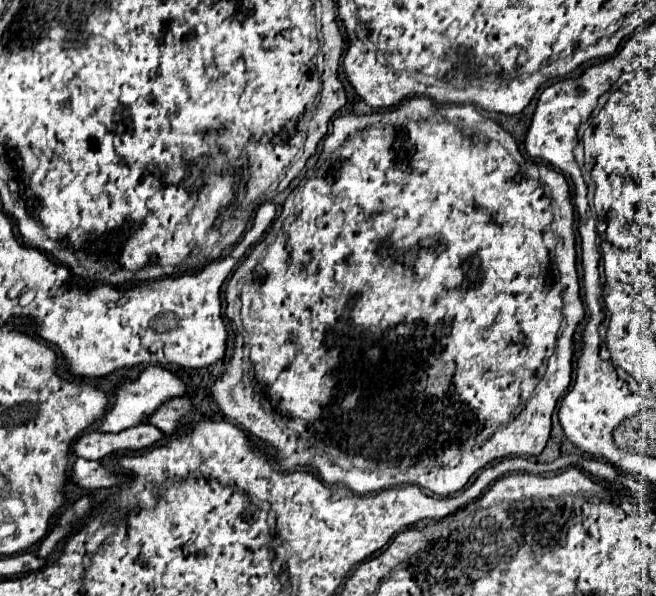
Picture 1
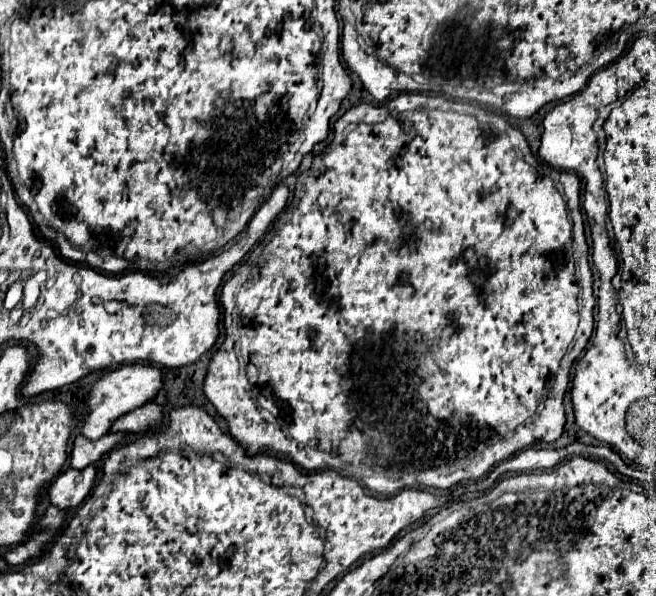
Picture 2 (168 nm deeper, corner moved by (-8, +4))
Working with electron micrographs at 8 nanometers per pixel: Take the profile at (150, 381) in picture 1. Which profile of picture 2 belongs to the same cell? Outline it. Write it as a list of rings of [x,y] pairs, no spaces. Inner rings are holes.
[[[125,364],[125,366],[119,366],[111,372],[107,372],[101,380],[97,380],[93,384],[93,390],[91,390],[91,396],[89,396],[89,414],[87,414],[87,420],[83,424],[83,436],[87,436],[89,440],[97,440],[101,438],[103,434],[107,434],[113,426],[113,422],[139,408],[141,404],[147,404],[149,398],[157,396],[157,392],[163,388],[163,374],[159,368],[155,366],[149,366],[149,364]]]

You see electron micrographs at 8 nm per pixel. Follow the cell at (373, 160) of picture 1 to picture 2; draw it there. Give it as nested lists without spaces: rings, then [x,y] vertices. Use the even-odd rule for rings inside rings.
[[[407,92],[397,94],[385,106],[383,104],[381,106],[369,106],[369,104],[353,106],[351,118],[355,120],[343,120],[341,116],[333,124],[335,138],[323,152],[317,168],[313,168],[311,174],[307,176],[305,196],[299,200],[295,208],[279,216],[279,230],[277,230],[277,222],[273,222],[273,226],[267,230],[263,240],[251,252],[247,264],[241,264],[237,274],[234,274],[231,280],[222,287],[223,292],[220,293],[218,301],[223,309],[225,324],[231,322],[225,328],[227,328],[227,334],[233,338],[227,338],[225,344],[211,356],[203,390],[211,402],[221,402],[221,404],[215,404],[217,412],[229,422],[229,430],[233,438],[245,446],[249,456],[255,456],[261,450],[275,450],[277,454],[295,462],[297,448],[299,448],[297,442],[299,442],[303,446],[325,450],[325,452],[339,456],[339,458],[329,456],[329,466],[331,466],[329,470],[334,470],[332,468],[345,470],[367,491],[367,494],[377,496],[377,498],[387,498],[411,486],[433,486],[433,488],[449,490],[461,482],[479,480],[497,462],[509,458],[521,448],[527,448],[537,442],[551,444],[561,436],[563,426],[565,426],[563,394],[569,386],[571,368],[573,368],[573,362],[587,348],[589,338],[593,334],[593,326],[595,326],[593,274],[585,260],[585,254],[582,254],[582,252],[587,252],[587,242],[583,234],[583,212],[579,204],[581,184],[575,172],[561,172],[559,180],[565,192],[565,200],[563,200],[563,196],[559,194],[555,186],[545,186],[545,180],[551,180],[551,178],[549,176],[545,178],[543,172],[539,174],[537,166],[527,164],[523,160],[523,156],[533,156],[525,136],[517,132],[517,128],[511,128],[505,118],[499,118],[493,112],[487,112],[483,108],[481,110],[473,110],[473,108],[481,108],[481,106],[457,102],[443,95]],[[347,126],[351,126],[349,134],[347,134]],[[539,178],[543,180],[541,182],[543,186],[537,186]],[[565,202],[567,202],[567,208],[565,208]],[[233,277],[239,280],[239,286],[233,282]],[[309,278],[315,278],[315,284]],[[321,284],[343,284],[343,286],[321,286]],[[235,288],[237,292],[233,296]],[[580,302],[581,324],[577,327],[577,322],[580,320]],[[231,317],[233,320],[229,320]],[[233,340],[235,340],[236,351],[233,348]],[[569,344],[573,348],[569,347]],[[559,362],[561,362],[561,368],[559,368]],[[553,376],[555,376],[554,383]],[[551,384],[553,384],[552,387]],[[225,386],[229,388],[225,390]],[[347,388],[351,388],[349,394],[345,394]],[[543,396],[547,398],[543,400]],[[279,416],[285,416],[285,424],[289,424],[289,432],[273,432],[273,426],[269,426],[269,422],[279,424]],[[285,434],[291,434],[293,440],[297,442],[291,446],[291,438],[285,438]],[[457,458],[459,460],[473,458],[473,460],[457,462]]]

